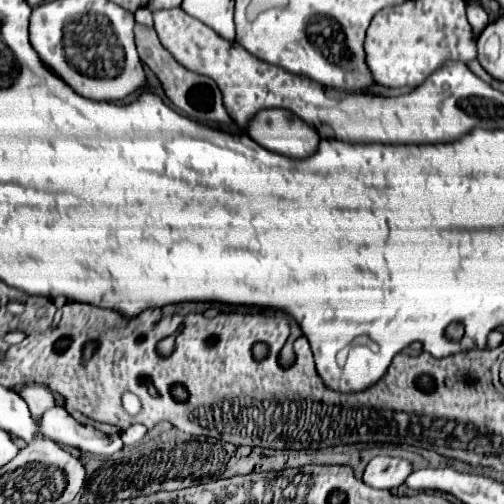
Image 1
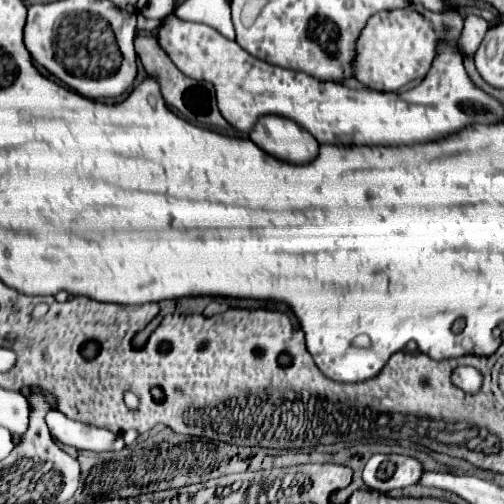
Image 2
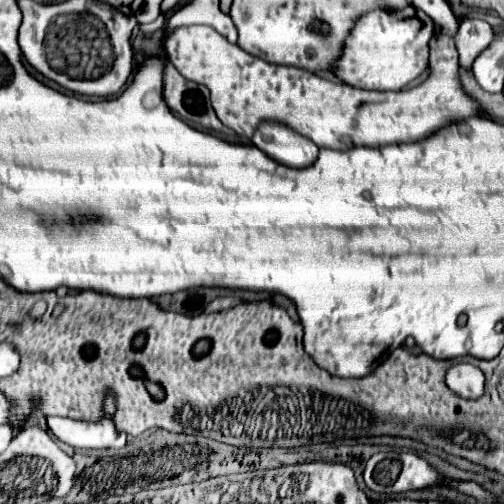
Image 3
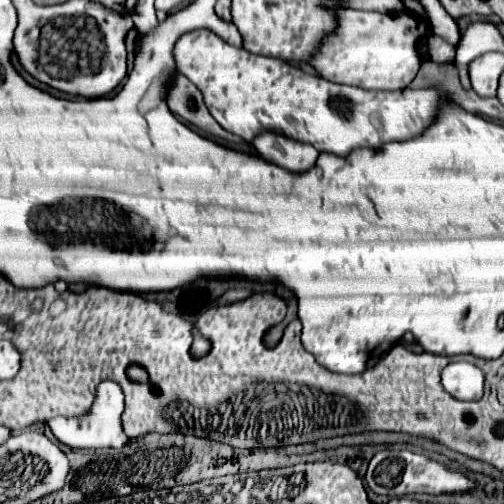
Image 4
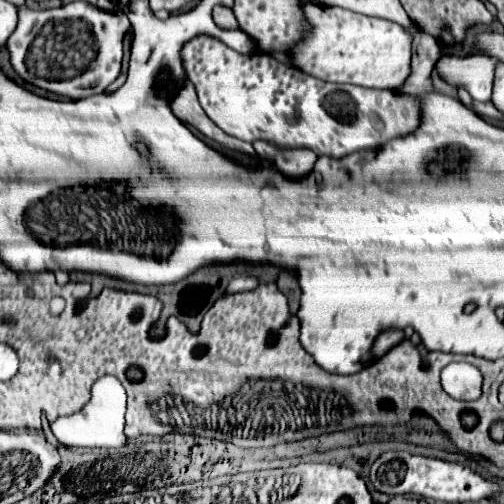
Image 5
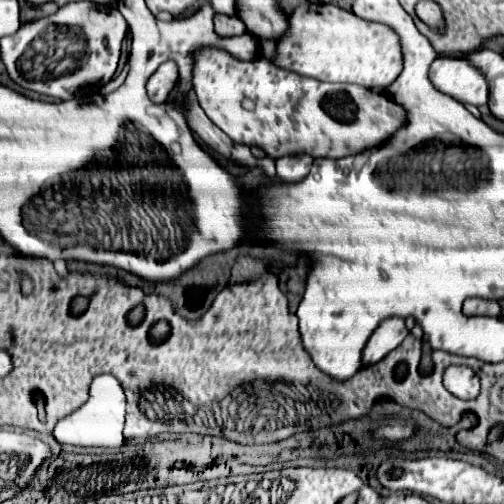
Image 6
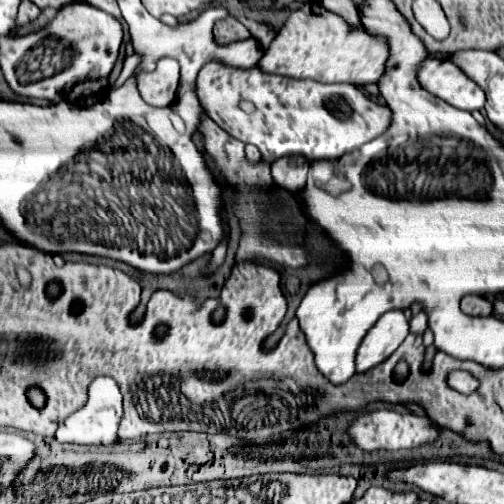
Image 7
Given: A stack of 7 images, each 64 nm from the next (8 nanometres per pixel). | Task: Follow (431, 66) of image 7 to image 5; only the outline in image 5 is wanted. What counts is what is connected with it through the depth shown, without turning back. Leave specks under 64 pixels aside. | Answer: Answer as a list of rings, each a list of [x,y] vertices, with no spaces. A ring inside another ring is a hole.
[[[442,56],[438,60],[438,72],[452,86],[464,86],[474,100],[488,102],[492,96],[494,70],[500,60],[494,56]]]

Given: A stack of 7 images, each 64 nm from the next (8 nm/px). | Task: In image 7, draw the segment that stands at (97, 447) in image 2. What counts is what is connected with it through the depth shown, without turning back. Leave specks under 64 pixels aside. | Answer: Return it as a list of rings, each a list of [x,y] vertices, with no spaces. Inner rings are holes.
[[[98,376],[90,384],[90,398],[88,402],[70,414],[64,422],[60,422],[56,430],[58,442],[70,442],[70,444],[102,444],[112,446],[118,442],[118,424],[122,418],[122,392],[114,378],[110,376]]]

